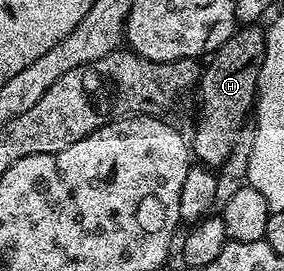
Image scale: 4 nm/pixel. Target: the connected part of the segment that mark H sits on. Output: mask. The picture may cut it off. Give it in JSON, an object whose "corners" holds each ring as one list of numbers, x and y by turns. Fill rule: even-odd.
{"corners":[[248,23,216,48,207,58,198,82,200,114,196,117,196,134,190,137,190,153,205,167,222,167,238,139,241,129,253,112,258,96,260,68,266,51,266,33,256,23]]}

